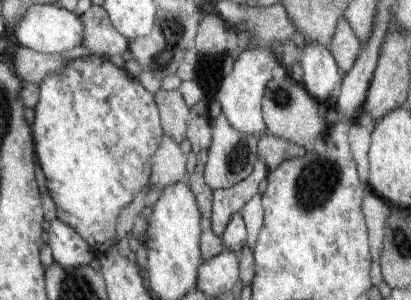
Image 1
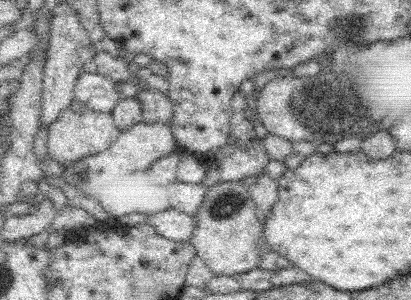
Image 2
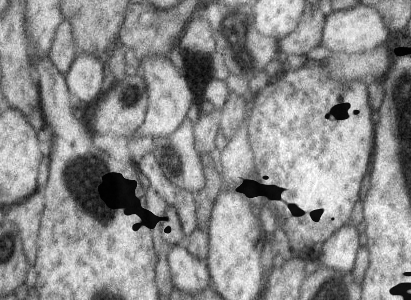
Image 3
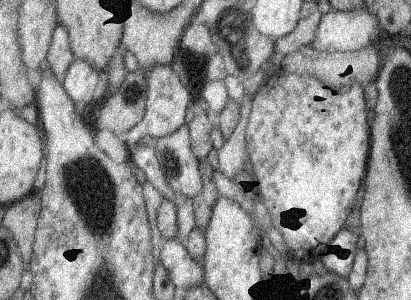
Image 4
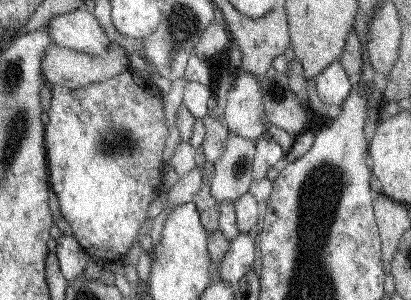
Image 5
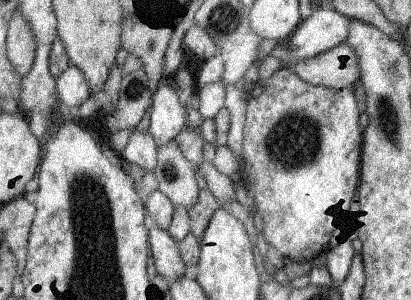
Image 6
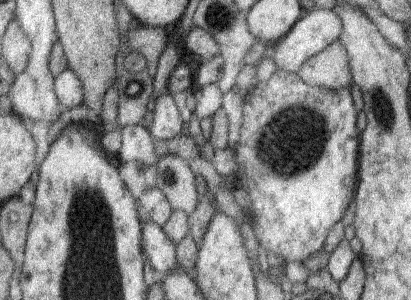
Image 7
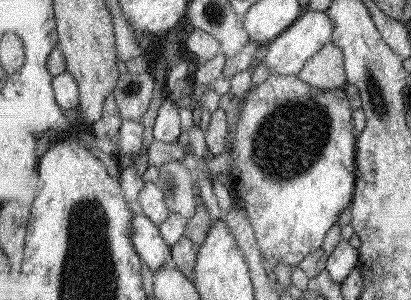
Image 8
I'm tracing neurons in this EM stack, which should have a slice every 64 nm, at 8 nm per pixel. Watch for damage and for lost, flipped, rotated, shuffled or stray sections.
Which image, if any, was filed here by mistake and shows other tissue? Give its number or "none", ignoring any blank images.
2

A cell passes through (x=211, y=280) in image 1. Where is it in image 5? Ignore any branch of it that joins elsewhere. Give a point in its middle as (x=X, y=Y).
(x=240, y=254)

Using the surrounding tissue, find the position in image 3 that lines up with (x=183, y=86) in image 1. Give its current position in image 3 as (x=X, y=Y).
(x=227, y=86)

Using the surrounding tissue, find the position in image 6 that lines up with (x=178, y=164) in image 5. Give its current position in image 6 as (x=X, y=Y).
(x=232, y=164)

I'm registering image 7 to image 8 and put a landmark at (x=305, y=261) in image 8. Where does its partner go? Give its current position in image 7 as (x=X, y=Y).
(x=305, y=261)

